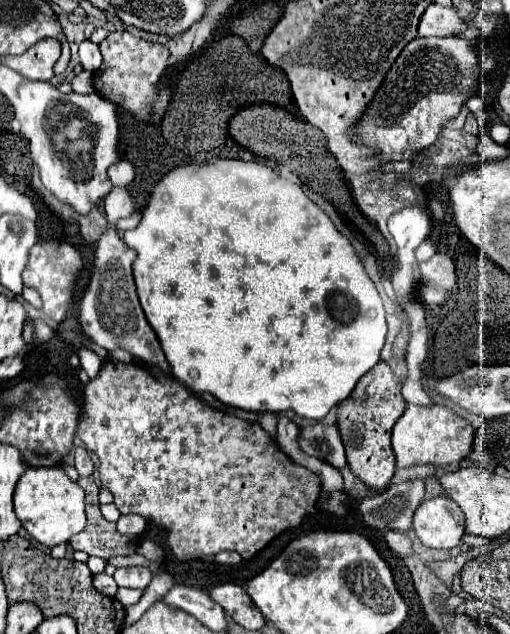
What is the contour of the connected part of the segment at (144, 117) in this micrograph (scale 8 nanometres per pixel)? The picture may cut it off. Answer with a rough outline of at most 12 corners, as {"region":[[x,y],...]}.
{"region":[[129,31],[99,43],[95,91],[139,121],[171,101],[169,49]]}

